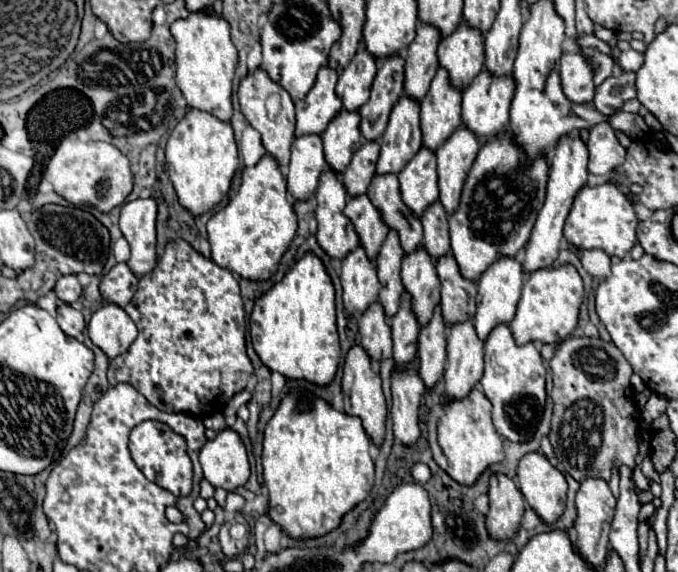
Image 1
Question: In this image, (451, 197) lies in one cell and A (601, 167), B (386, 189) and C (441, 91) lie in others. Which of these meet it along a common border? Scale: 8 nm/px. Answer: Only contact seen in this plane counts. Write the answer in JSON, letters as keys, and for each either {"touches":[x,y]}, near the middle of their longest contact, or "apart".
{"A":"apart","B":"apart","C":{"touches":[448,137]}}

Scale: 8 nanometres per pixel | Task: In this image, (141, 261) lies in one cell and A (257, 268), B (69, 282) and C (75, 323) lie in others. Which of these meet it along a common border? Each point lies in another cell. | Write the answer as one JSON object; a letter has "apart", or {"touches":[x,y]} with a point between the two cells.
{"A":"apart","B":"apart","C":"apart"}

